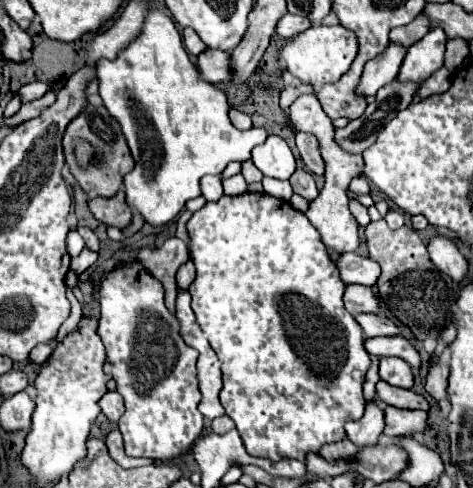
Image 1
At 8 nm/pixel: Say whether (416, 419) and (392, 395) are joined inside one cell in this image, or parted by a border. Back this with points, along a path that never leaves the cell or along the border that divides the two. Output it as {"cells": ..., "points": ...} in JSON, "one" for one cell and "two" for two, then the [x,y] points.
{"cells":"two","points":[[384,405],[395,406],[396,408],[403,408],[408,410],[427,411]]}

